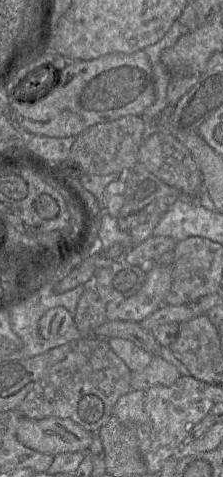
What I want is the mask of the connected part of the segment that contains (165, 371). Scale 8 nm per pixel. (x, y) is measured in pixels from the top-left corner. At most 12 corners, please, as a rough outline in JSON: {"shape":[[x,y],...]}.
{"shape":[[161,356],[132,372],[132,390],[173,385],[182,375]]}

